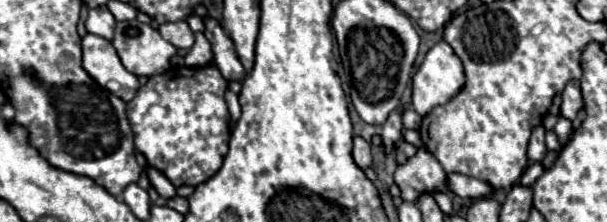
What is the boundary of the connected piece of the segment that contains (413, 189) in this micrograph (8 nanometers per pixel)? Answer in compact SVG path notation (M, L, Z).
M419 148L415 158L411 158L407 164L399 166L393 176L395 184L401 190L403 200L417 202L419 192L431 192L435 190L447 190L443 180L445 180L445 170L441 164L427 152L425 148Z

